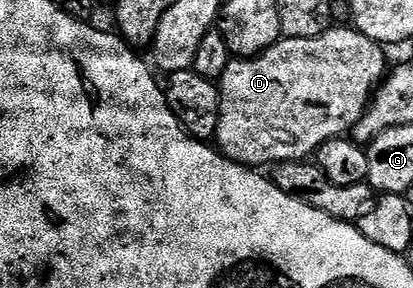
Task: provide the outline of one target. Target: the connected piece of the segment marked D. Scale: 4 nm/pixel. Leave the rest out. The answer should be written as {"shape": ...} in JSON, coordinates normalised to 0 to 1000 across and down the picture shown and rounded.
{"shape":[[[801,97],[772,125],[753,125],[751,132],[683,128],[678,146],[666,149],[656,167],[646,167],[617,201],[564,201],[550,222],[550,236],[530,278],[535,358],[530,361],[530,431],[525,434],[525,472],[521,483],[523,517],[533,521],[559,559],[576,563],[581,576],[605,583],[642,583],[632,576],[644,576],[644,583],[659,583],[676,563],[741,559],[751,542],[765,538],[787,493],[799,493],[806,479],[828,476],[838,458],[852,455],[864,420],[893,378],[906,323],[937,253],[937,226],[932,229],[932,188],[923,177],[930,174],[925,149],[879,125],[862,97],[843,97],[845,104],[816,101]]]}

